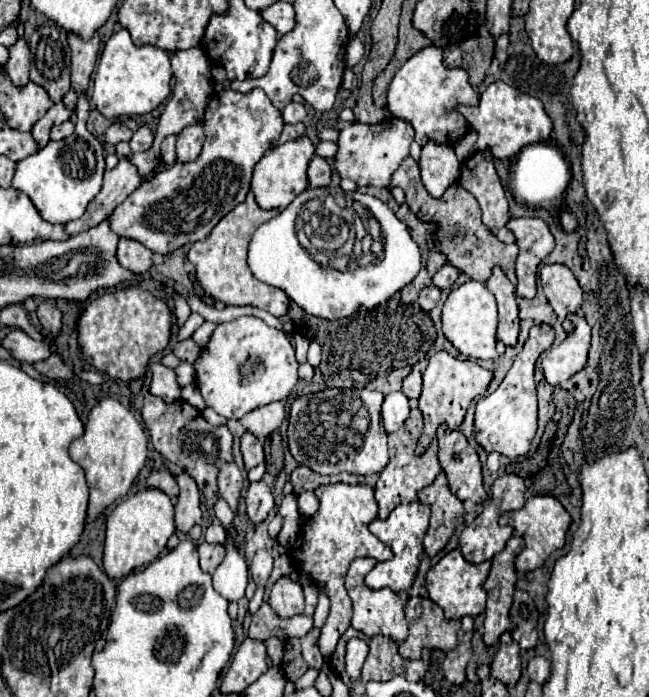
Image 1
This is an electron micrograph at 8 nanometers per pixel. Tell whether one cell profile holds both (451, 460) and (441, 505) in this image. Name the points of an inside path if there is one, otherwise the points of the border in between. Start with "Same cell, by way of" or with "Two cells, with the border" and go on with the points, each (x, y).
Two cells, with the border (443, 471), (446, 473), (446, 476), (448, 477), (450, 490), (461, 501), (463, 501)

